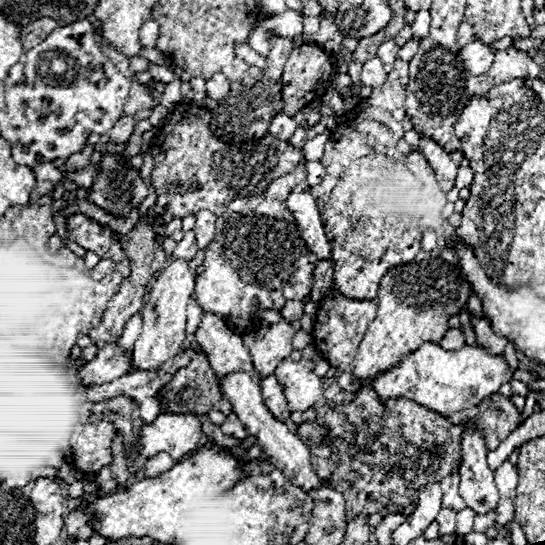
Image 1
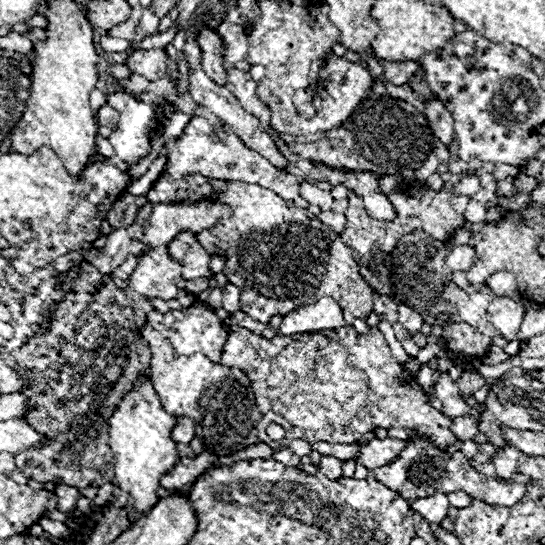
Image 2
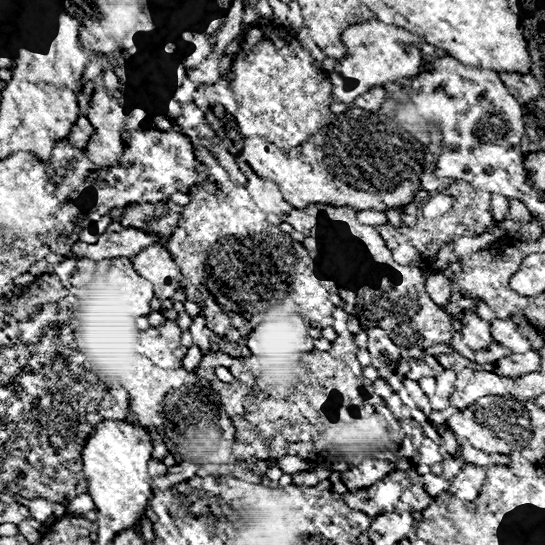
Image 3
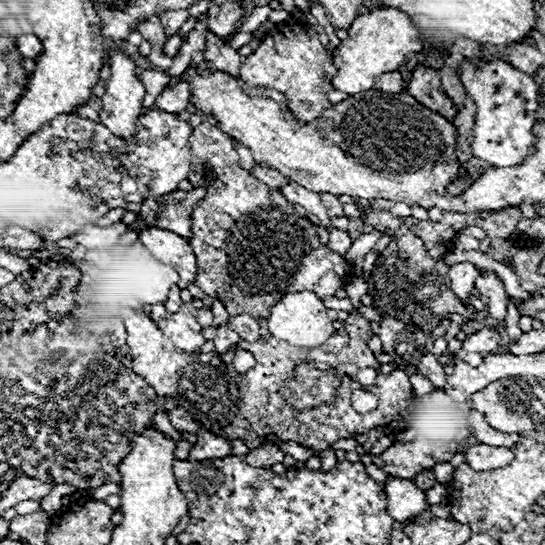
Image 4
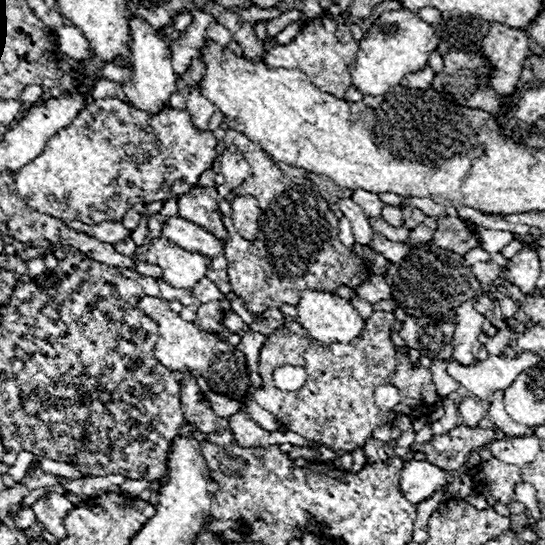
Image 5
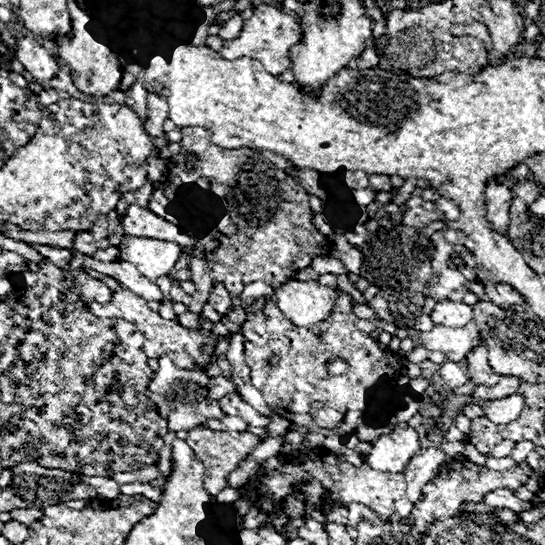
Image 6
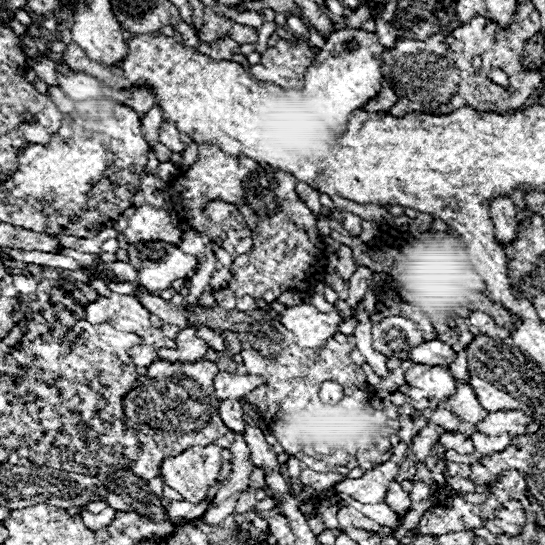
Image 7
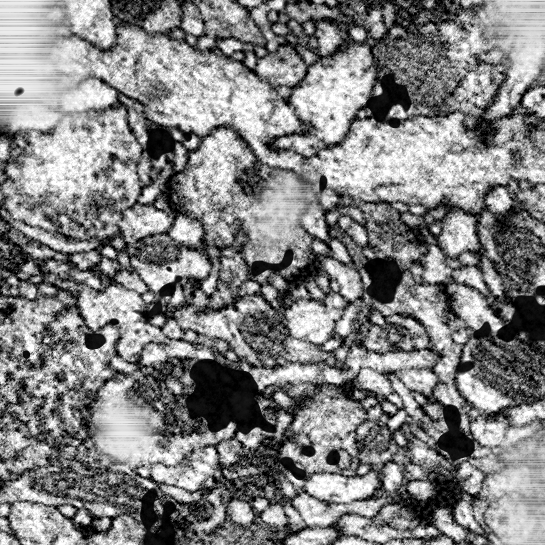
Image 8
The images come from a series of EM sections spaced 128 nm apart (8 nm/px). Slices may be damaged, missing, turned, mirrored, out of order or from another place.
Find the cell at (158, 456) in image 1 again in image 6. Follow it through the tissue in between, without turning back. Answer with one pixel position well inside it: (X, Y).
(48, 96)

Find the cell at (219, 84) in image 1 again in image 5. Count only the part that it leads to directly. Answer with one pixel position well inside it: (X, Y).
(487, 272)

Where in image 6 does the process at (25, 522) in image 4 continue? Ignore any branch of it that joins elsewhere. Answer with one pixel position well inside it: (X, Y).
(25, 517)

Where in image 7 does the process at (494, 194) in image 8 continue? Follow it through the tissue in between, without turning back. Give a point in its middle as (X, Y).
(504, 214)

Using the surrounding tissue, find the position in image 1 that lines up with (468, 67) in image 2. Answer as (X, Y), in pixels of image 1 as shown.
(34, 119)

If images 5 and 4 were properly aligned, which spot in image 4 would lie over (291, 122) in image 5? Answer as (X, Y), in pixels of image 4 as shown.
(260, 129)

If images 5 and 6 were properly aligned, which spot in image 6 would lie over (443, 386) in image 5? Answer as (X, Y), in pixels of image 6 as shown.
(425, 355)

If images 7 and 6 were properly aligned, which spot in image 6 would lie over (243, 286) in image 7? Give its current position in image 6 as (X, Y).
(239, 266)

